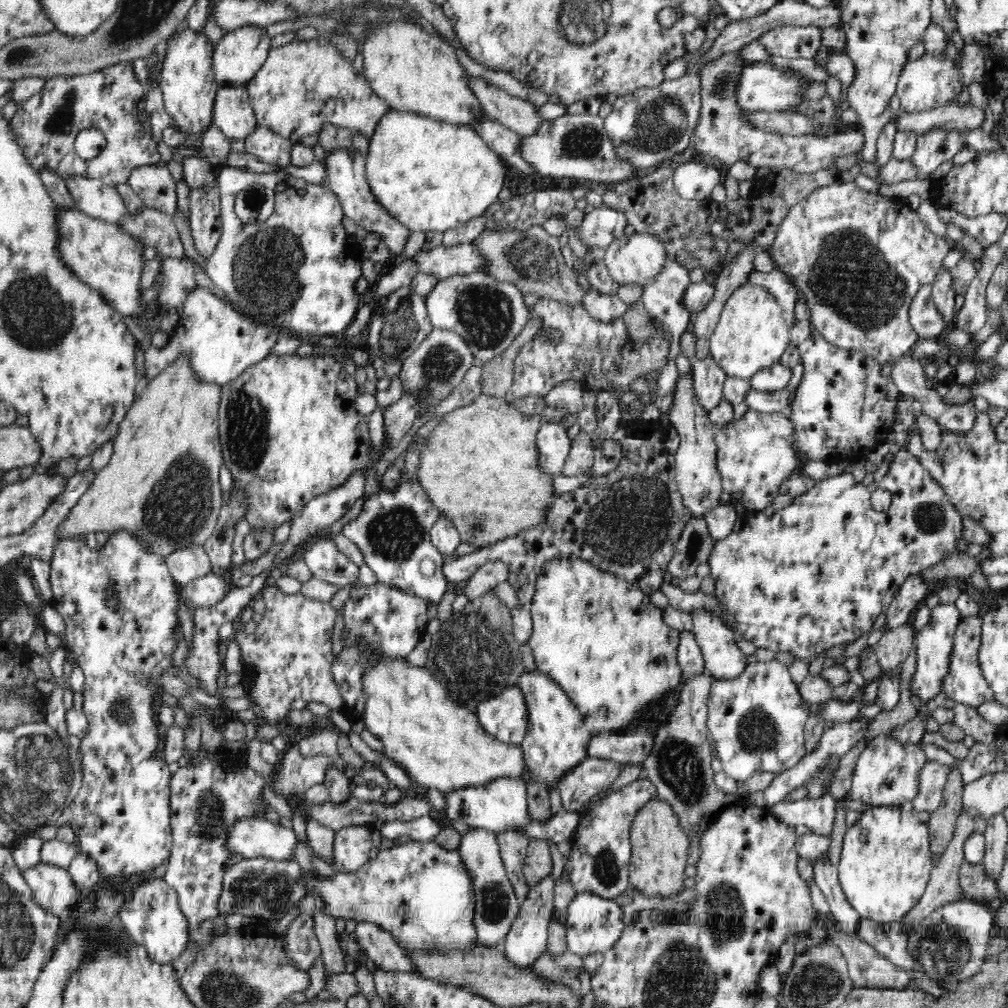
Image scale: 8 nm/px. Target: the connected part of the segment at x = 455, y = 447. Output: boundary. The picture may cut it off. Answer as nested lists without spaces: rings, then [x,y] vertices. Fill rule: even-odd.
[[[480,393],[470,403],[454,408],[452,411],[442,414],[440,420],[435,424],[432,430],[422,440],[422,452],[418,456],[418,468],[416,468],[416,482],[423,486],[428,497],[431,498],[432,504],[439,510],[440,516],[446,517],[454,523],[458,529],[462,541],[476,546],[484,546],[503,541],[505,538],[514,537],[515,534],[526,529],[538,528],[542,520],[546,520],[547,510],[551,508],[552,502],[552,483],[555,476],[547,475],[547,472],[539,466],[539,451],[536,450],[536,436],[540,428],[540,414],[533,414],[525,417],[522,413],[517,412],[513,405],[508,405],[504,397],[492,397]]]

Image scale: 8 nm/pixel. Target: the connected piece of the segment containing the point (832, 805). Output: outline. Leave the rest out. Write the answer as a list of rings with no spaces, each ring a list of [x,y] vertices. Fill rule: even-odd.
[[[828,793],[819,799],[806,799],[795,802],[782,801],[769,809],[782,824],[794,828],[804,825],[819,835],[830,837],[835,821],[836,799]]]

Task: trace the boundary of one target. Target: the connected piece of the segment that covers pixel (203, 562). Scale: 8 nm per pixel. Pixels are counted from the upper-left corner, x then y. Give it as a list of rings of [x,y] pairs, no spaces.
[[[186,545],[165,557],[169,573],[180,585],[211,572],[211,562],[203,545]]]

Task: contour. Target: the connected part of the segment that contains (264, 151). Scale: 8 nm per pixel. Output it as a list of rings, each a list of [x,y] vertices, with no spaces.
[[[256,124],[254,132],[244,138],[245,150],[269,165],[290,166],[294,143],[289,138],[276,134],[265,126]]]

